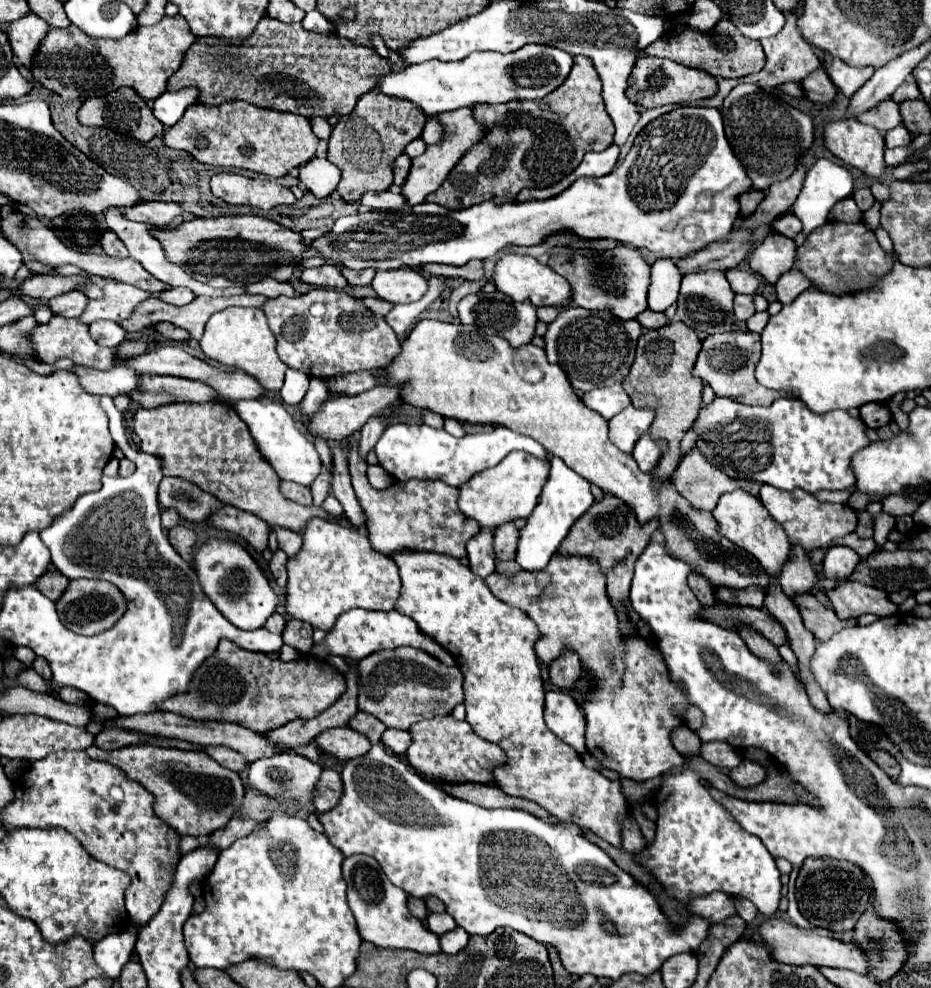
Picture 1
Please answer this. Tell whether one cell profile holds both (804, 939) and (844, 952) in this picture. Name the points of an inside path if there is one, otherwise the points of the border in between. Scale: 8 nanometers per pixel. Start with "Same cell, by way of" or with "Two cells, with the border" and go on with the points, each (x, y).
Same cell, by way of (824, 944)

